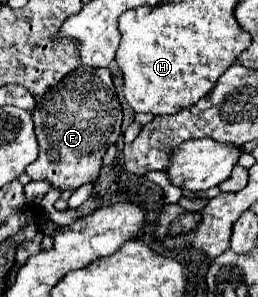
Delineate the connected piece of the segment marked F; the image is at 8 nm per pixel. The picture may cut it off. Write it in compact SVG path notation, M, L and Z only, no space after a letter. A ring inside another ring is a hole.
M79 66L73 72L69 72L55 88L45 92L37 98L37 106L31 112L33 124L35 124L35 136L39 142L39 156L33 164L25 168L25 174L31 180L47 180L51 188L57 190L71 190L75 192L79 186L89 184L99 178L101 170L101 158L107 152L109 144L115 144L121 134L121 104L111 80L111 72L107 68L85 68Z

